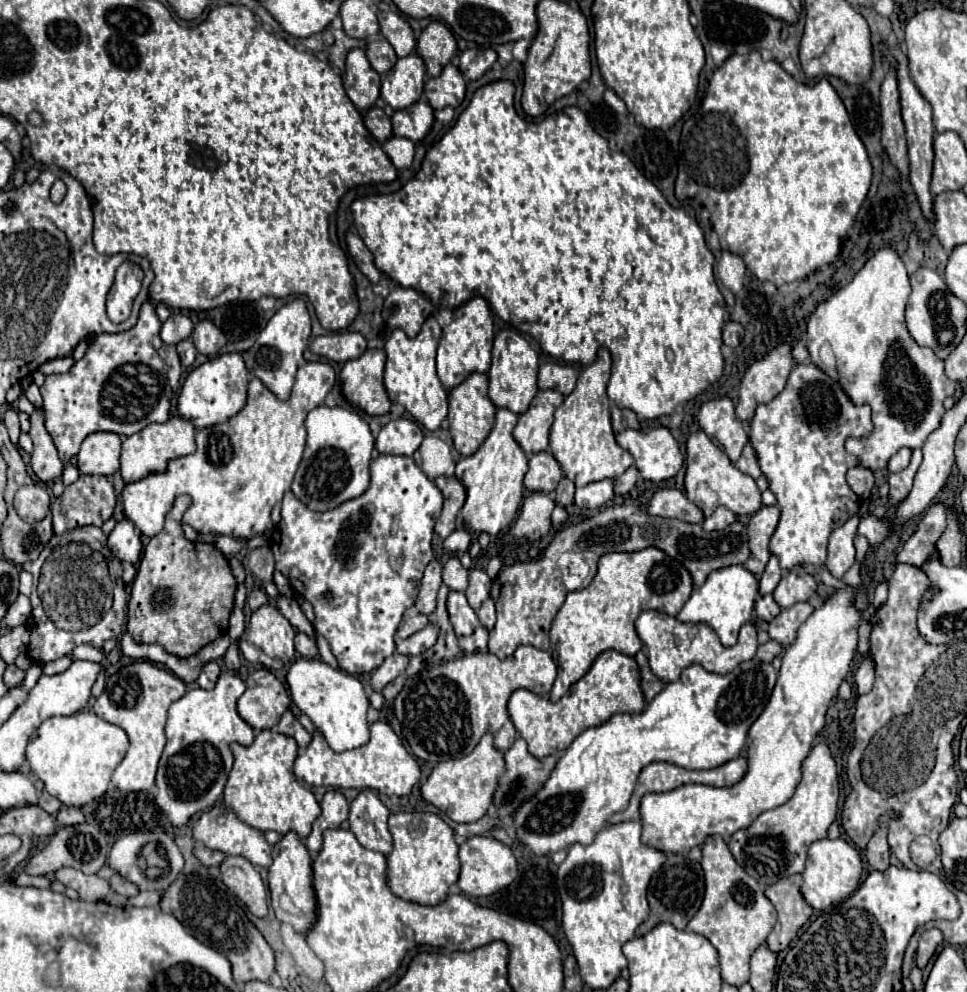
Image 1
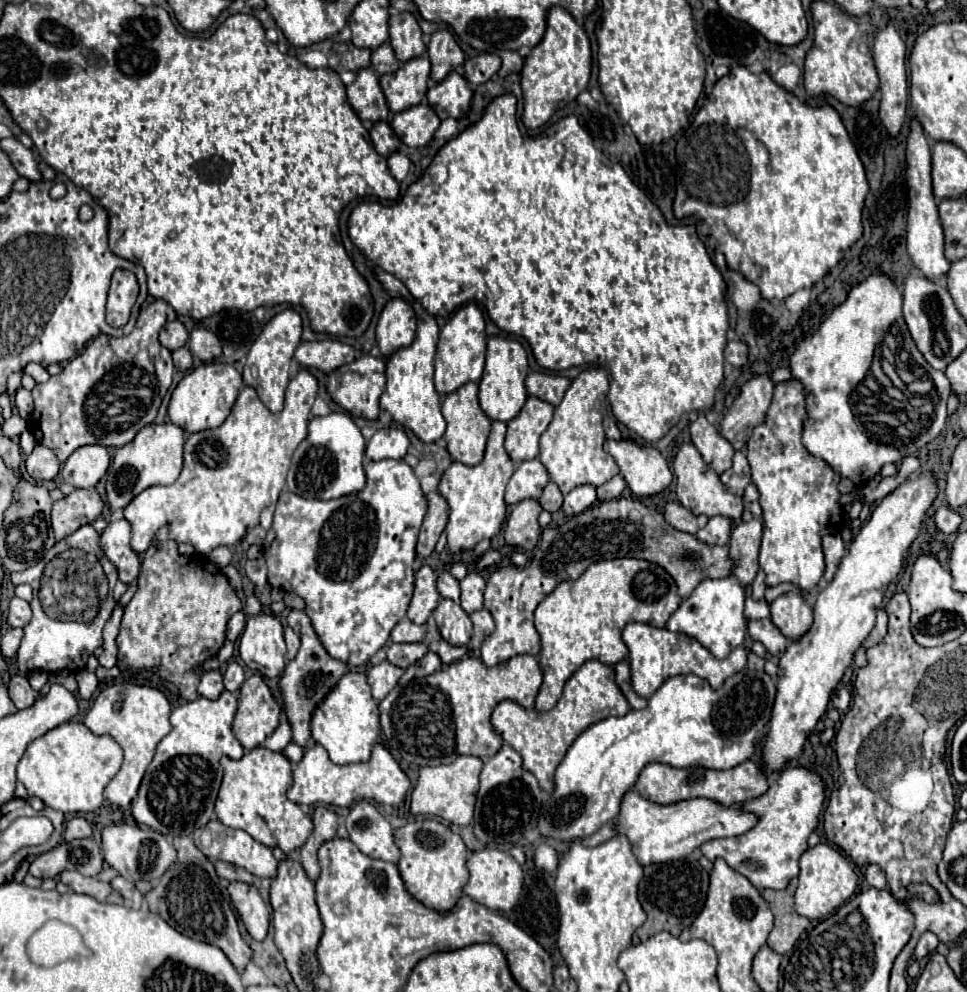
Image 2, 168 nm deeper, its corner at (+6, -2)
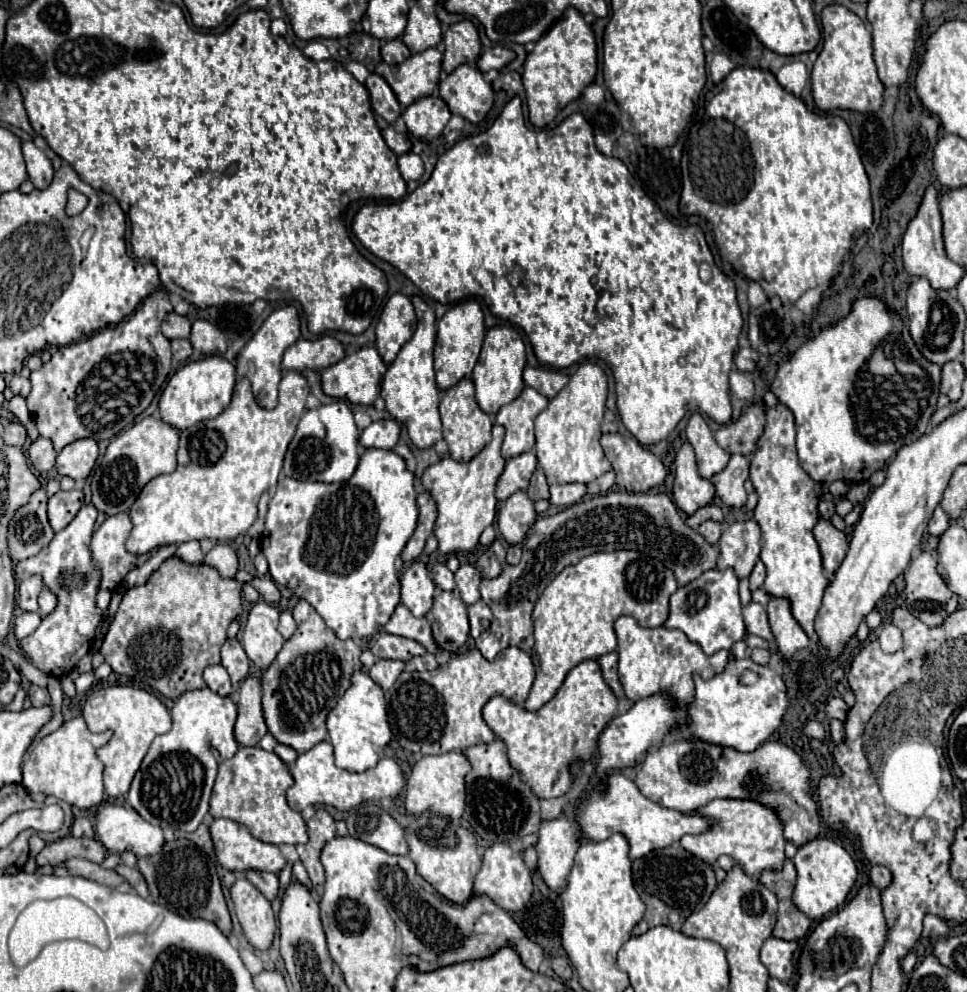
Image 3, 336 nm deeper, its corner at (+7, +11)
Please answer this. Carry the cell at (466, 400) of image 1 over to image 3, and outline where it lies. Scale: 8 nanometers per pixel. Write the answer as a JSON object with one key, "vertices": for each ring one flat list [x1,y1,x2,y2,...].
{"vertices":[[462,379,454,387,442,393,440,399,440,417,444,425,444,441,448,443,450,457,456,461,470,461,476,453,482,451,486,443,490,443,490,429,492,429,492,419,488,413,484,413,474,395,474,383,472,379]]}

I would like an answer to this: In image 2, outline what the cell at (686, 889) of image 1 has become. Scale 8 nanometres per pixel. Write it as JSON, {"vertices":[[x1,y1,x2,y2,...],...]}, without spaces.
{"vertices":[[691,854,685,860,651,864,643,868,643,878,639,882,639,902,647,914,647,922,633,934,633,944,645,942,657,932,669,932,679,936,703,910,709,890,709,874,699,864,699,854]]}

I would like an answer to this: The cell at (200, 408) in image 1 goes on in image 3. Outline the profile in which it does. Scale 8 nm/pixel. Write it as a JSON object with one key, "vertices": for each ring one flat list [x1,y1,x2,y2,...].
{"vertices":[[212,355,200,361,190,361,170,377,158,401,160,415,166,423,174,425,176,429,188,429,198,421,214,419,230,405,234,383,236,383,236,367,228,359]]}

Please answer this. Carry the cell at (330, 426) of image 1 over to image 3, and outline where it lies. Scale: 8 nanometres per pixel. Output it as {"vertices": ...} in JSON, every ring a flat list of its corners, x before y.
{"vertices":[[334,401,328,405,320,405,318,409,310,409,302,415,298,423,298,431,290,441,284,459,284,473,302,481,322,481,322,483,338,483,348,481,358,467,358,437,360,431,354,423,354,415,344,401]]}

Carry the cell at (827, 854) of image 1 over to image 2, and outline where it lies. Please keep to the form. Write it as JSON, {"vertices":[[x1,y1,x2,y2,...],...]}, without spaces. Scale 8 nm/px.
{"vertices":[[821,842,815,848,805,850,799,860,799,886,795,892,795,910,797,914,809,920,823,920,839,906,843,906,853,896,855,888,857,888,857,874,851,868,849,860,831,844]]}

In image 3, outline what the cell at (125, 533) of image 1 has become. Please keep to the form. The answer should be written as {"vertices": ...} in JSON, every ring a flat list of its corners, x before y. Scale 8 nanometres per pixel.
{"vertices":[[116,513,116,515,106,517,106,521,94,531,90,549,92,549,94,559,98,561,98,565,100,565,100,569,102,569,102,575,104,575,100,589,110,589,110,591,118,589,118,585,124,581,124,575,126,575,130,569,136,567,136,559,138,559,138,557,124,547,130,529,132,529,130,515,128,515,128,513]]}

